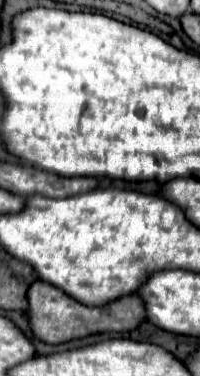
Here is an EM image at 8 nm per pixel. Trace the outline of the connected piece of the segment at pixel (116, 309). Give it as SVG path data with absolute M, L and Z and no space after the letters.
M35 281L35 285L31 285L27 293L27 299L29 299L29 321L31 321L31 329L35 337L51 345L67 343L73 339L85 339L89 335L105 333L105 331L117 331L117 333L133 331L147 319L143 299L139 295L121 297L105 307L85 307L77 303L75 299L71 299L61 289L53 287L51 283Z

